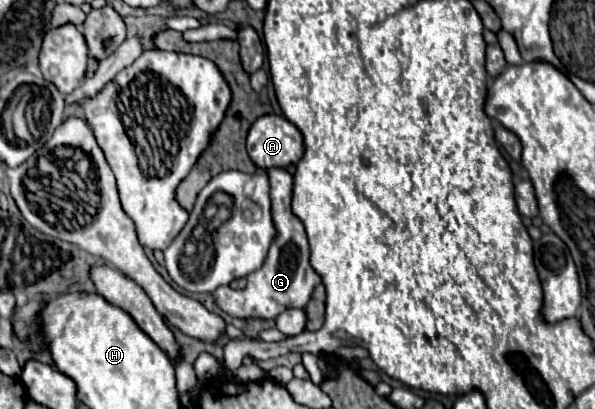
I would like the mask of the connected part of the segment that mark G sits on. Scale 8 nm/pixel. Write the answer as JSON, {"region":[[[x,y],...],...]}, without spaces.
{"region":[[[271,168],[267,170],[267,174],[271,182],[271,214],[277,228],[277,236],[269,248],[267,262],[247,276],[247,286],[243,290],[233,290],[225,286],[215,290],[215,302],[219,304],[219,308],[239,318],[273,320],[279,312],[287,308],[303,308],[309,302],[313,288],[321,282],[319,274],[309,264],[309,244],[305,228],[301,220],[291,212],[293,176],[283,168]]]}

